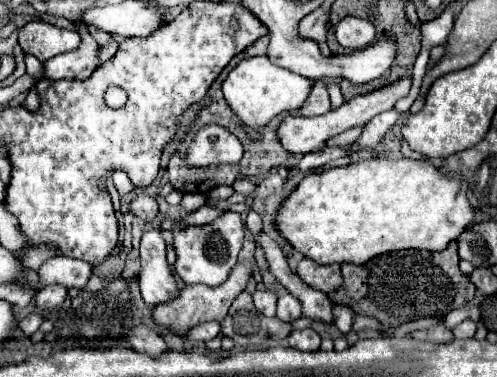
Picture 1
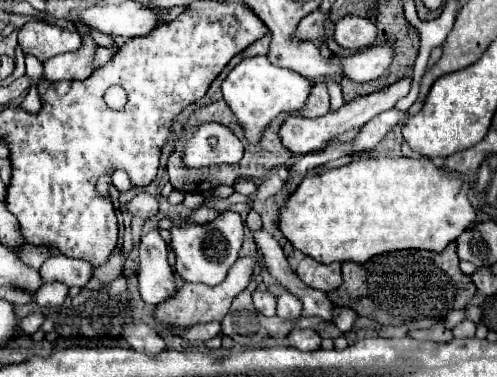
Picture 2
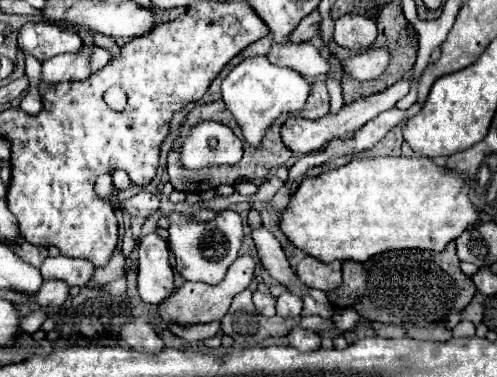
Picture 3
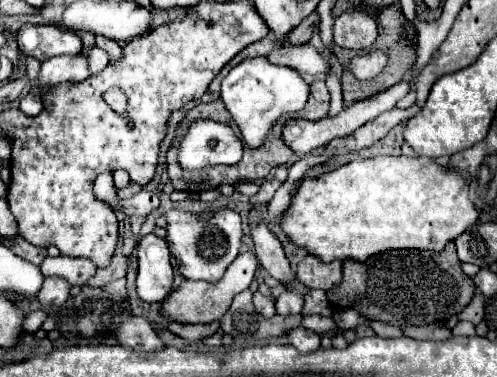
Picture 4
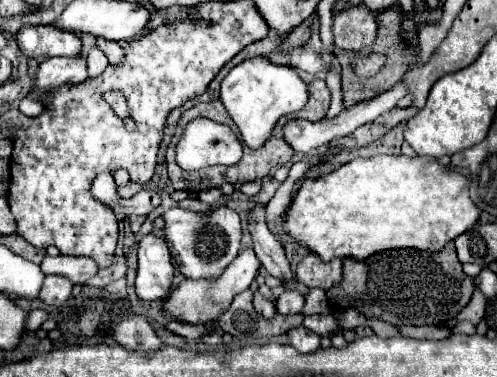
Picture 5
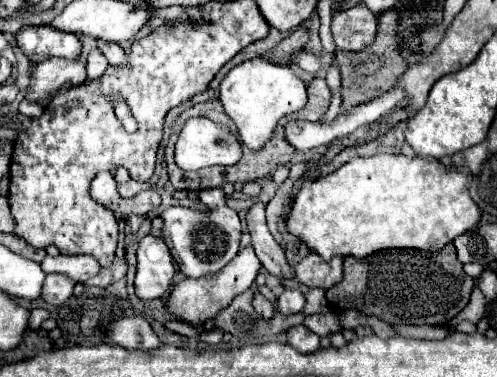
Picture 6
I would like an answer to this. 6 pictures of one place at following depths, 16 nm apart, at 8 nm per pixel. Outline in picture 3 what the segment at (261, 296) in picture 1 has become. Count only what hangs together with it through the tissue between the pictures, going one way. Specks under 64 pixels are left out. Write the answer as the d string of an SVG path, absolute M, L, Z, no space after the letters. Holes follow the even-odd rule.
M258 290L254 292L254 306L256 306L256 310L258 310L262 316L274 316L274 314L276 314L274 304L276 304L274 296L270 296L270 294L260 294Z

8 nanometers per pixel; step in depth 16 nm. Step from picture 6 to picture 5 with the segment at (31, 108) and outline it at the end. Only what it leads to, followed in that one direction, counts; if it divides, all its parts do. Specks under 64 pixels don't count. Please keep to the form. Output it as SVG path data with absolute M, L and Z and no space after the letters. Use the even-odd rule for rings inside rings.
M22 98L22 100L20 100L20 106L18 106L18 110L20 110L22 114L30 116L30 118L36 118L36 116L40 116L40 114L42 114L44 106L42 106L40 102L36 102L36 100L30 100L30 98Z

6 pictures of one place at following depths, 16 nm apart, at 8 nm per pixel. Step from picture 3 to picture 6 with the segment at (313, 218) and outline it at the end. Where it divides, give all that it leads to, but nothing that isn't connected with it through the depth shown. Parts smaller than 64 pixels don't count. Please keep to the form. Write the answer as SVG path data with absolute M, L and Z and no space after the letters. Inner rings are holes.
M376 154L370 158L352 158L338 170L320 176L318 180L306 180L294 198L286 228L318 252L324 260L332 256L366 258L372 252L386 248L418 248L440 250L456 236L472 230L480 220L480 208L470 198L468 174L446 168L438 160L408 158L402 154Z

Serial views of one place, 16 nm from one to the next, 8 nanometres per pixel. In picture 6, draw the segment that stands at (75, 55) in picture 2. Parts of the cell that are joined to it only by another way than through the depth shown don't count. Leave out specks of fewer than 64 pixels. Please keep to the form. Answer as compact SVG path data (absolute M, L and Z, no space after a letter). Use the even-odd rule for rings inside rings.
M50 58L46 62L36 64L36 68L32 70L24 98L30 102L38 102L40 106L46 106L46 100L50 100L58 90L78 86L86 77L85 62Z

